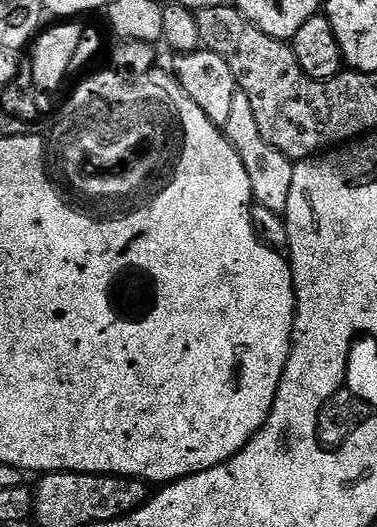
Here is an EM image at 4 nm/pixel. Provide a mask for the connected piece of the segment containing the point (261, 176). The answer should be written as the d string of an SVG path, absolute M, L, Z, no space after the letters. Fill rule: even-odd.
M241 91L235 94L235 102L231 105L231 118L223 126L223 131L239 154L251 178L254 201L258 205L267 207L268 210L284 214L287 210L287 198L291 198L294 161L288 160L283 153L275 150L275 146L271 146L271 142L267 142L267 138L259 134L259 125L255 122L255 110L251 110L247 94Z

